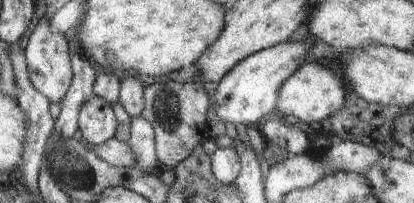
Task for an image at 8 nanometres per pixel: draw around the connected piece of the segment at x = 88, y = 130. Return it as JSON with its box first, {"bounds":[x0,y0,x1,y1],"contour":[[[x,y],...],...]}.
{"bounds":[78,93,117,146],"contour":[[[93,93],[90,99],[81,105],[78,128],[86,144],[99,146],[107,143],[117,132],[117,119],[113,113],[112,104]]]}

